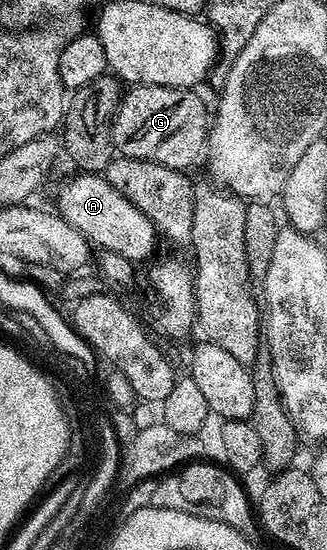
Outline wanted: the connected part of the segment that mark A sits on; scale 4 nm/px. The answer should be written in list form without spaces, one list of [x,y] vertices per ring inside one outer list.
[[[78,172],[75,175],[75,178],[68,179],[58,190],[57,213],[68,220],[72,228],[83,234],[91,247],[118,252],[135,264],[141,264],[145,258],[153,259],[160,235],[152,220],[148,220],[148,216],[144,216],[144,212],[140,212],[132,200],[120,196],[120,192],[116,192],[116,188],[112,188],[112,184],[108,184],[101,173]]]

